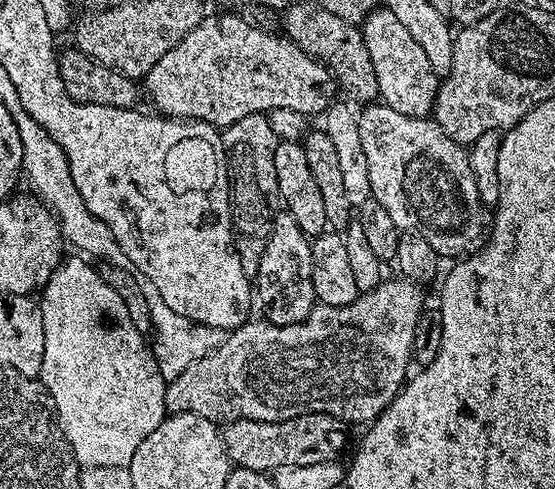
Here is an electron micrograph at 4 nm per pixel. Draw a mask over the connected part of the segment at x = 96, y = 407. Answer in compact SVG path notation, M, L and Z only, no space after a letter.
M79 254L73 255L75 256L68 255L64 259L59 269L51 275L49 282L41 289L43 300L40 299L38 305L45 326L45 358L41 362L38 379L53 398L55 413L59 416L59 424L73 450L75 461L83 468L92 468L93 466L121 466L126 468L130 465L133 454L137 454L137 446L141 446L141 442L145 442L145 438L149 438L149 434L153 434L153 430L157 430L157 426L161 426L161 422L168 415L165 406L168 381L161 378L161 370L157 370L157 362L151 352L151 345L145 339L144 333L139 332L137 326L133 326L133 318L129 318L129 310L125 310L125 302L121 302L117 290L113 290L113 286L109 286L109 282L105 282L101 278L98 267L94 263L91 265L90 259Z

